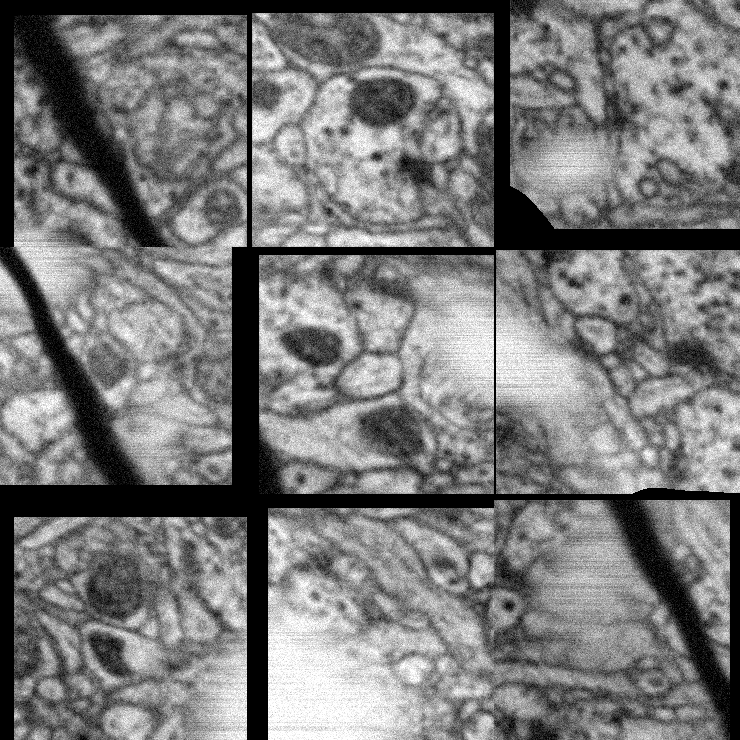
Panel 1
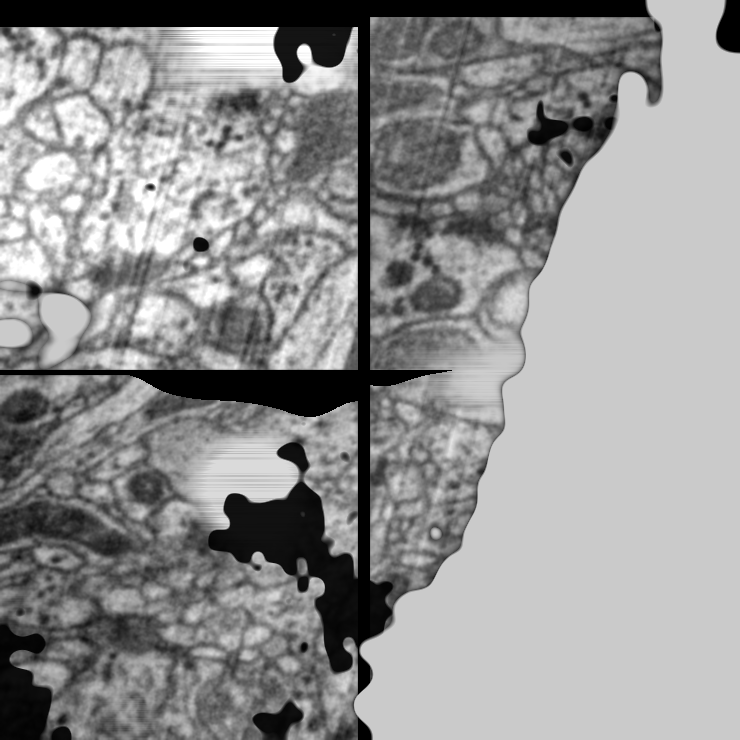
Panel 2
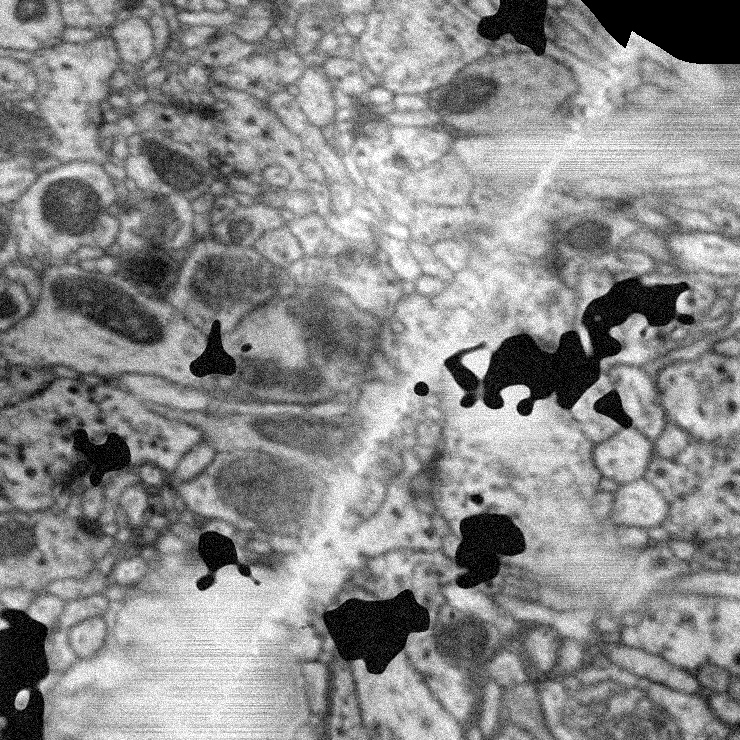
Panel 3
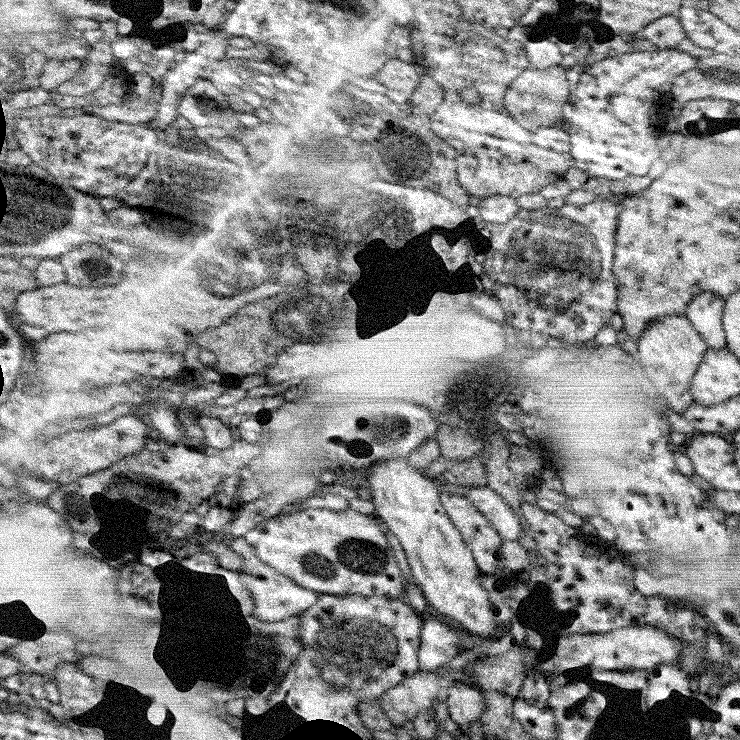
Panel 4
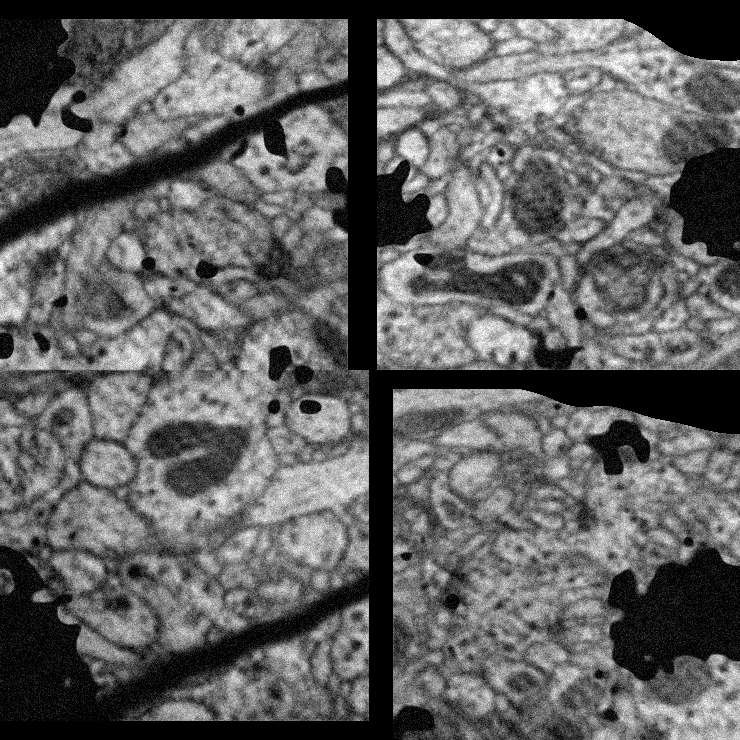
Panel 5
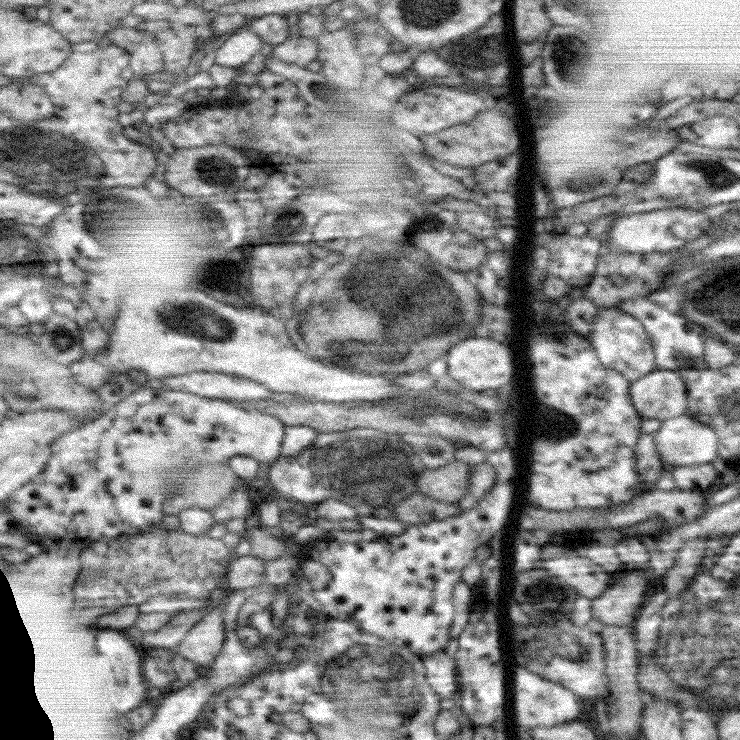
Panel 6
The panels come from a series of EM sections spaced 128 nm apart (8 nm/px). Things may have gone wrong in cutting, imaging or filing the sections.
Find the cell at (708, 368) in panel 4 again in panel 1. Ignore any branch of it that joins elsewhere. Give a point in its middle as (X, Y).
(369, 375)

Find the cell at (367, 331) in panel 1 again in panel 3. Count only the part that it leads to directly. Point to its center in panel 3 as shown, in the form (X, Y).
(589, 397)

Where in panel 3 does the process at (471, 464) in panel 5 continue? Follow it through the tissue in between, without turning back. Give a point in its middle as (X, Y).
(315, 95)

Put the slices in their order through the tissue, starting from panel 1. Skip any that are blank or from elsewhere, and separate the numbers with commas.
1, 5, 6, 3, 2, 4

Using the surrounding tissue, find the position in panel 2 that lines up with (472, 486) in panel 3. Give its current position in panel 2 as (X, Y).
(237, 168)

